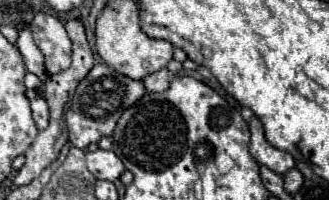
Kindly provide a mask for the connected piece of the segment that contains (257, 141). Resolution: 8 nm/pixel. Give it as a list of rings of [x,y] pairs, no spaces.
[[[253,116],[253,118],[249,120],[249,130],[251,130],[249,152],[251,152],[251,156],[253,156],[259,164],[267,166],[267,168],[273,170],[273,172],[283,172],[283,174],[295,166],[295,160],[293,160],[293,156],[291,156],[289,152],[279,150],[279,148],[271,146],[271,144],[265,140],[263,126],[261,126],[261,122],[259,122],[257,116]]]

